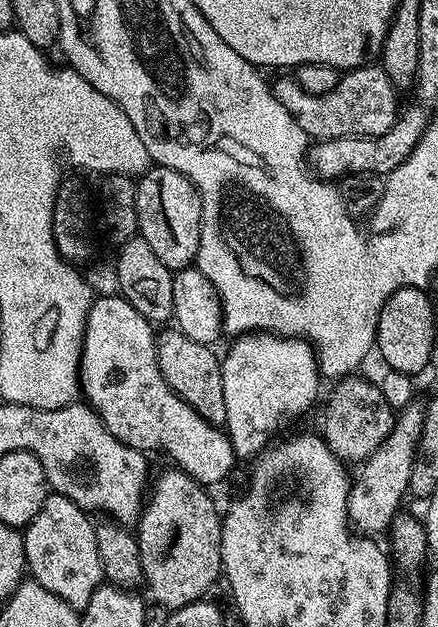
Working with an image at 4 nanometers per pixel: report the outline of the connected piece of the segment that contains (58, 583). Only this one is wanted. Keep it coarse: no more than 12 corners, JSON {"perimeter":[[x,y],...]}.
{"perimeter":[[52,492],[22,530],[34,581],[81,611],[104,584],[96,522]]}

